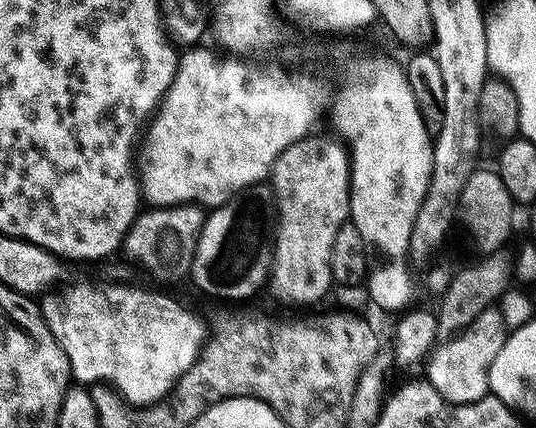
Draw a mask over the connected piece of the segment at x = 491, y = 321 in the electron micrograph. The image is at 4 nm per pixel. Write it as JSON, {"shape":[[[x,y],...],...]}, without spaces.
{"shape":[[[501,307],[484,310],[457,336],[443,340],[430,352],[425,379],[449,402],[449,404],[471,404],[490,392],[490,367],[504,346],[508,327],[502,317]]]}

